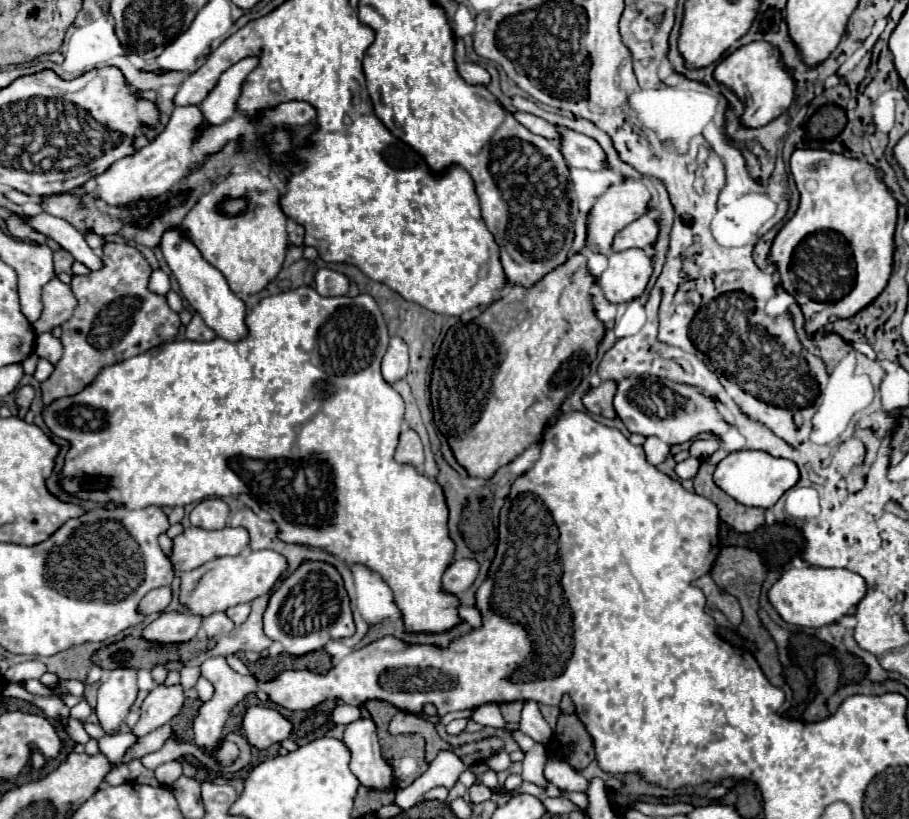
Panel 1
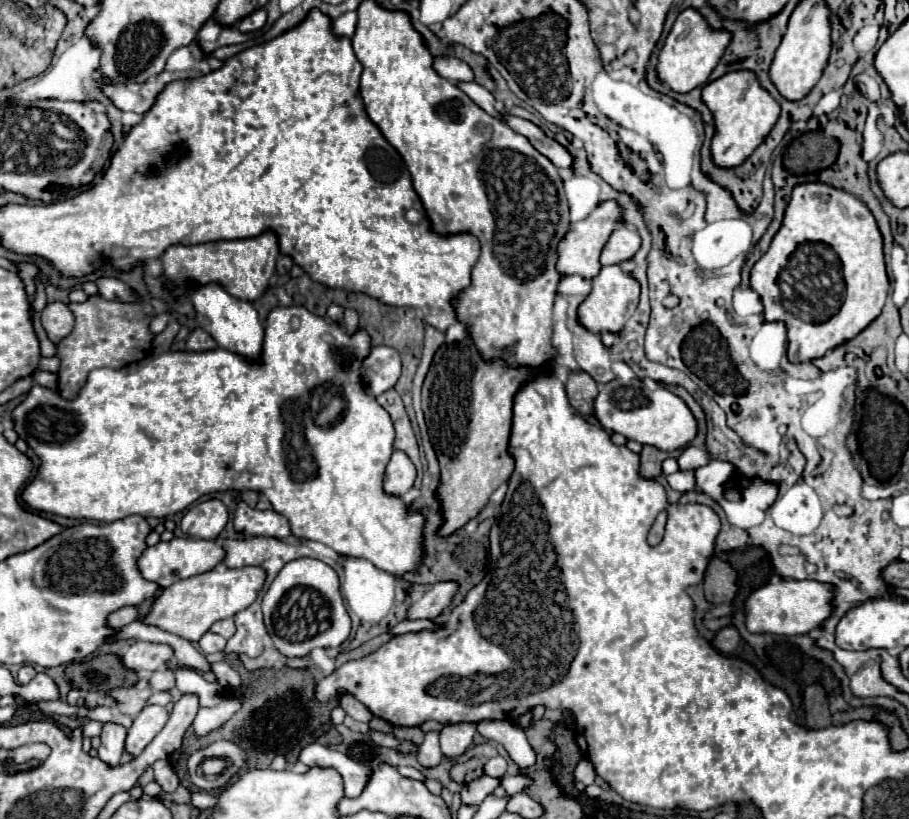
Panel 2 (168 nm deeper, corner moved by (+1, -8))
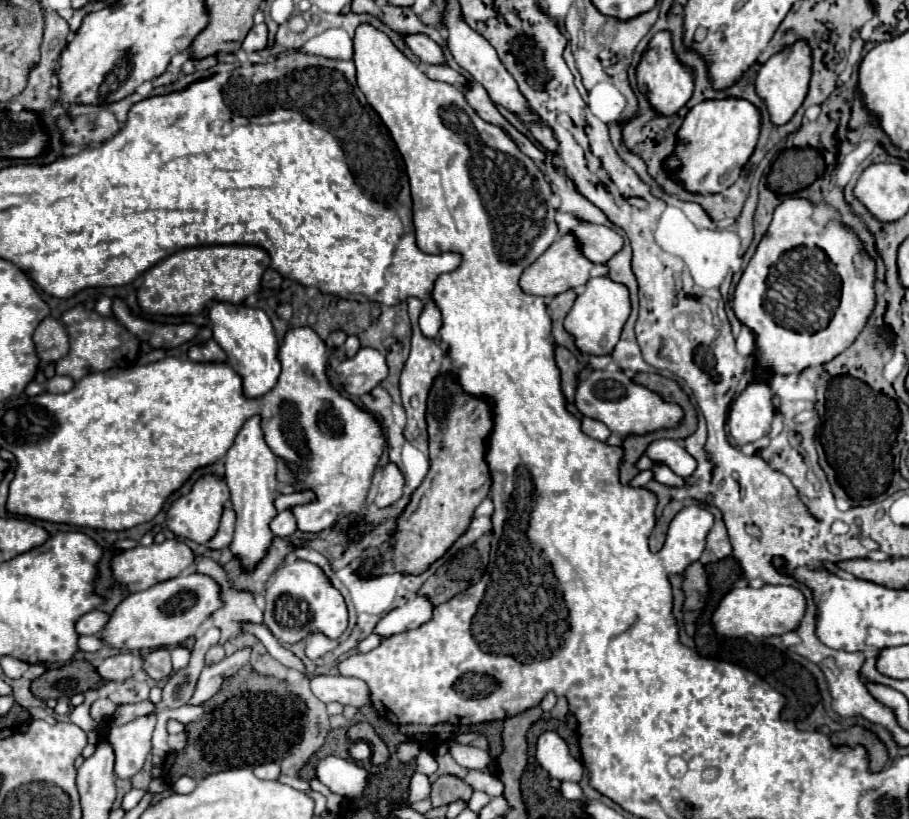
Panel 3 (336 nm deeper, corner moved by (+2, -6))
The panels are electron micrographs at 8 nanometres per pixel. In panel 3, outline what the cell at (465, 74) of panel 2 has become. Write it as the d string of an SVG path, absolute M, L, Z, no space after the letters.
M406 34L406 46L424 62L424 64L446 64L442 48L426 34Z

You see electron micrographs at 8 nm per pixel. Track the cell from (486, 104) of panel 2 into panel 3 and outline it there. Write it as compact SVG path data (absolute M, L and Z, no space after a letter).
M430 64L426 66L426 76L432 78L432 80L440 80L440 82L446 82L446 84L466 84L466 78L462 74L458 74L456 70L452 70L450 66L446 64Z

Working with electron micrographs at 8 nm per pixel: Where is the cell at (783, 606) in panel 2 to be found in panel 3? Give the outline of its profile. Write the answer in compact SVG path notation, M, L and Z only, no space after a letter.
M744 580L736 582L728 594L722 596L718 608L712 614L712 628L716 634L726 638L742 638L746 634L768 638L768 636L782 636L790 630L796 630L802 616L804 616L806 600L802 592L794 586L760 586L752 588Z

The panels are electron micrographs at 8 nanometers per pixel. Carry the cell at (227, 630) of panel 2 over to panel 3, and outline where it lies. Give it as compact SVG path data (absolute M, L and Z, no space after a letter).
M214 626L204 636L196 638L196 642L192 646L192 658L190 658L188 666L178 670L178 672L174 672L166 680L166 684L162 688L162 700L154 704L154 712L152 714L190 704L190 698L194 694L194 686L196 686L198 676L200 676L200 672L204 668L206 650L210 650L210 646L218 644L218 638L220 638L220 630L214 628Z

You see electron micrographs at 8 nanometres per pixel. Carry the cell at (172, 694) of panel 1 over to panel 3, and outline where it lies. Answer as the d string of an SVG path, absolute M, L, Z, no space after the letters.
M142 716L124 726L110 728L108 742L116 756L116 764L114 764L116 778L128 780L140 772L140 768L146 762L146 756L150 754L154 724L156 724L154 716Z

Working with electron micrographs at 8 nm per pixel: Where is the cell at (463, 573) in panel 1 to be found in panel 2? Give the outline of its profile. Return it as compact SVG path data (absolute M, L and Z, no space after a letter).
M447 580L437 584L414 585L409 618L437 618L445 608L449 608L453 596L459 590L459 582Z

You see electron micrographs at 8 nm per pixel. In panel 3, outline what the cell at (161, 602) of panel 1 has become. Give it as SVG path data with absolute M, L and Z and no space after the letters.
M92 610L92 612L86 612L78 622L76 622L76 632L80 636L98 636L104 628L104 624L108 622L108 614L100 612L100 610Z

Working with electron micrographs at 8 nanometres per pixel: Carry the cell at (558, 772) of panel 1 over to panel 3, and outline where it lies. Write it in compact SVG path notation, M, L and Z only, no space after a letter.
M470 770L464 776L464 782L468 786L472 786L472 790L482 790L482 792L486 792L490 796L502 796L502 790L504 790L504 784L494 774L488 774L488 772Z

